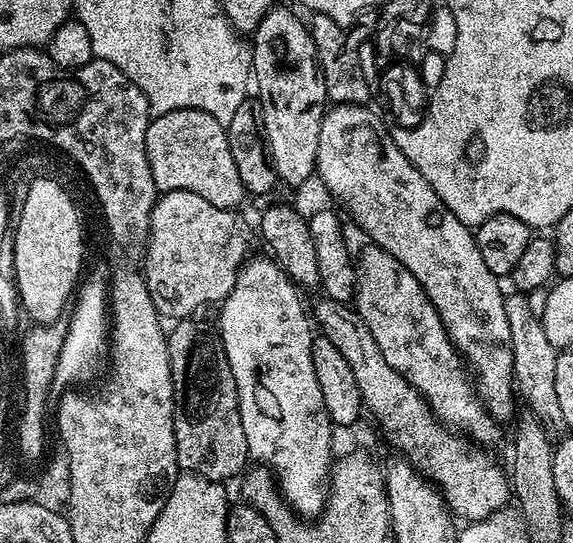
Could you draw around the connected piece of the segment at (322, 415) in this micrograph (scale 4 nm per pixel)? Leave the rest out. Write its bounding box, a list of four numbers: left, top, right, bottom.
[219,257,335,517]

